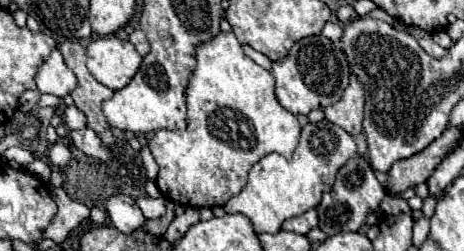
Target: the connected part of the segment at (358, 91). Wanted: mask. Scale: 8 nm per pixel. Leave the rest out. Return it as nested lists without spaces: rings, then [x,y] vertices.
[[[350,75],[350,83],[342,95],[342,99],[324,109],[326,119],[350,135],[362,133],[362,117],[364,117],[364,89],[358,77]]]

